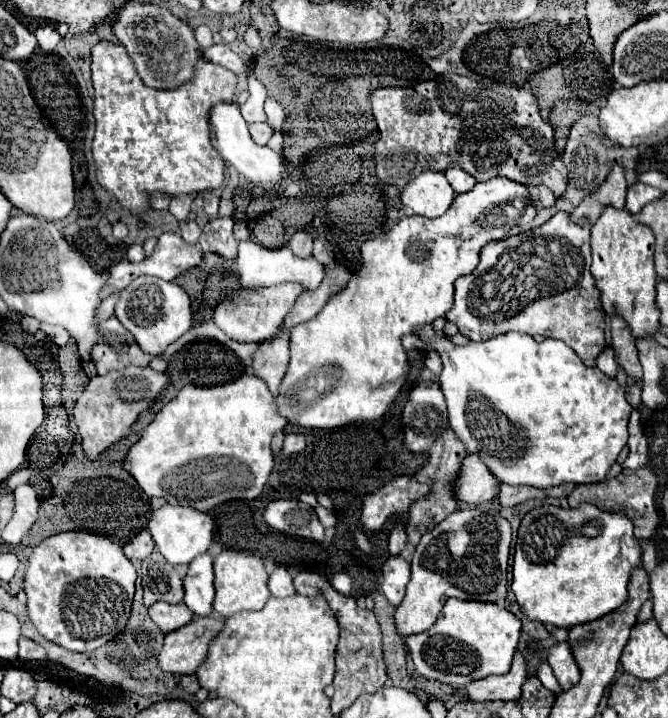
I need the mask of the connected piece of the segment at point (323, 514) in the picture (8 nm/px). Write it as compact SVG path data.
M316 505L316 507L314 507L314 511L316 511L316 515L318 515L320 523L322 523L326 529L330 529L330 527L334 527L334 525L336 525L336 515L334 515L332 511L328 511L326 507Z

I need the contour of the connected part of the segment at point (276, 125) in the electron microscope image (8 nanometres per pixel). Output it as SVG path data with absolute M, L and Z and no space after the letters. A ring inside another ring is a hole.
M268 97L264 104L264 111L267 116L267 123L274 133L282 131L282 125L286 119L284 110L279 102Z

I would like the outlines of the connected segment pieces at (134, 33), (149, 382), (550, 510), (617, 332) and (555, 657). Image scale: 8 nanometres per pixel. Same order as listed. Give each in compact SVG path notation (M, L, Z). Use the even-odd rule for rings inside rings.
M126 1L116 11L112 33L126 47L140 79L148 87L176 89L178 85L192 81L196 61L202 57L202 49L196 43L192 29L170 9L146 1Z
M136 365L108 373L104 377L100 375L92 377L72 409L72 417L82 437L84 455L90 461L94 461L112 443L120 441L130 429L130 425L138 419L138 415L152 405L152 401L158 397L158 393L164 389L166 383L168 377L164 373L158 373L152 367L136 367Z
M582 503L576 509L562 509L554 505L542 505L524 515L516 551L514 551L514 579L512 591L522 613L528 619L540 621L544 625L570 629L574 625L590 623L606 613L618 609L628 597L630 571L640 565L642 547L632 533L632 521L626 515L614 515L600 511L596 505Z
M612 317L612 349L618 365L626 371L626 375L632 377L634 383L642 381L642 367L636 355L636 343L626 331L624 321L618 317Z
M562 641L562 643L556 643L554 647L550 647L548 663L562 689L570 689L580 681L580 669L578 669L578 663L572 655L568 641Z

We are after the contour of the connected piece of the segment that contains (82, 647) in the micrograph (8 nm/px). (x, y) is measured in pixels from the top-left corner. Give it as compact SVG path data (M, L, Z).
M66 531L44 539L30 555L24 591L28 597L28 615L34 627L52 643L70 651L96 651L106 641L116 637L130 617L134 597L136 569L122 553L122 547L108 537L86 531Z

